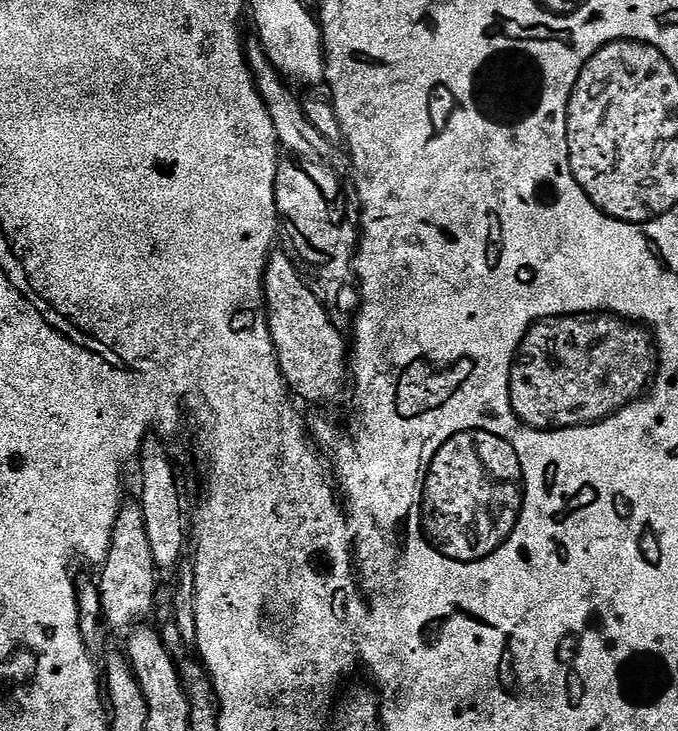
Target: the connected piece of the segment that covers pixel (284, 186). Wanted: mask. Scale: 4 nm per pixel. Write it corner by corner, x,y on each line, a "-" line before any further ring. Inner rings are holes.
292,158
280,160
274,182
274,202
283,227
286,232
288,228
288,236
292,239
291,251
301,261
304,259
312,271
310,283
313,294
320,300
331,302
339,292
347,290
348,283
353,283
357,229
353,225
351,228
348,224
339,224
332,217
333,205
322,196
321,190
307,173
307,167

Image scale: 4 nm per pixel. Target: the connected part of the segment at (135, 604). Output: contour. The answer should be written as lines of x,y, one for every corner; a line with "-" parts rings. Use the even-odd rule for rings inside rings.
125,502
114,522
114,534
108,547
108,557
99,569
98,587
102,598
103,622
109,629
127,634
141,623
143,616
152,612
156,600
158,569
154,554
150,554
150,541
146,538
146,522
139,503

